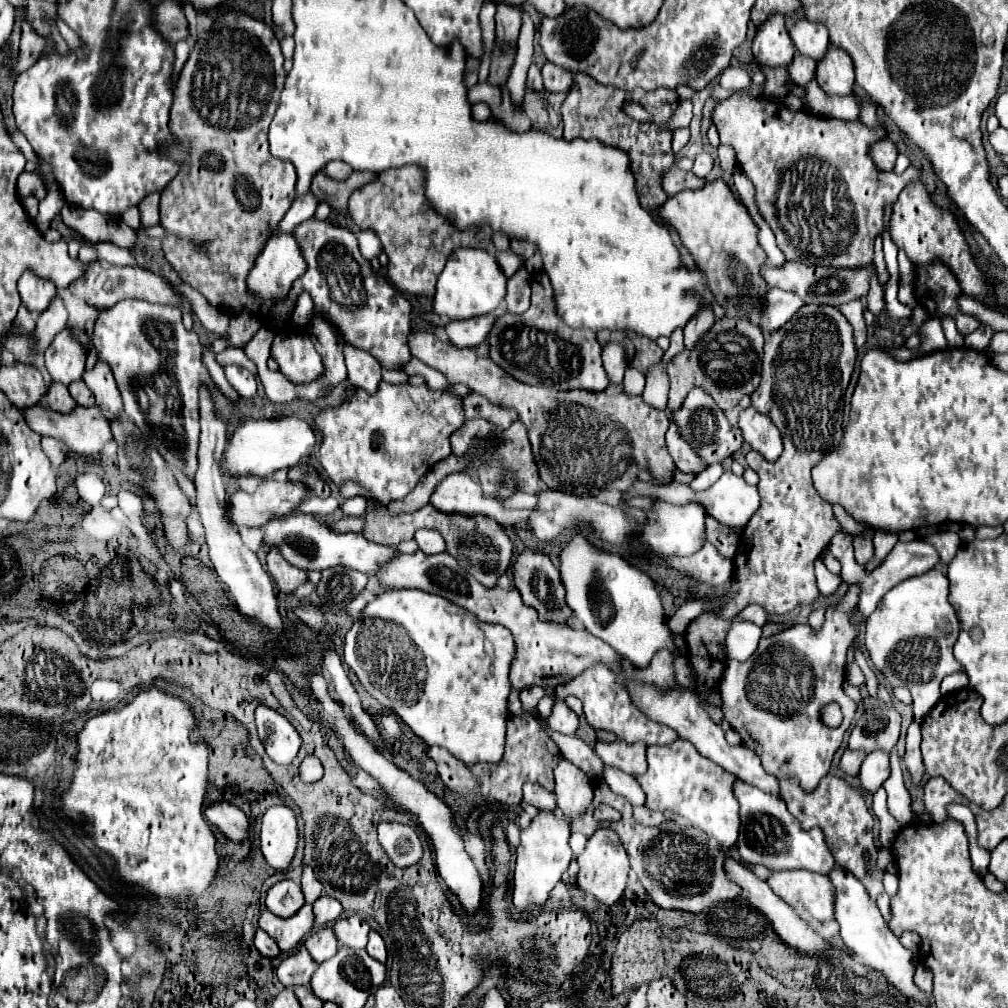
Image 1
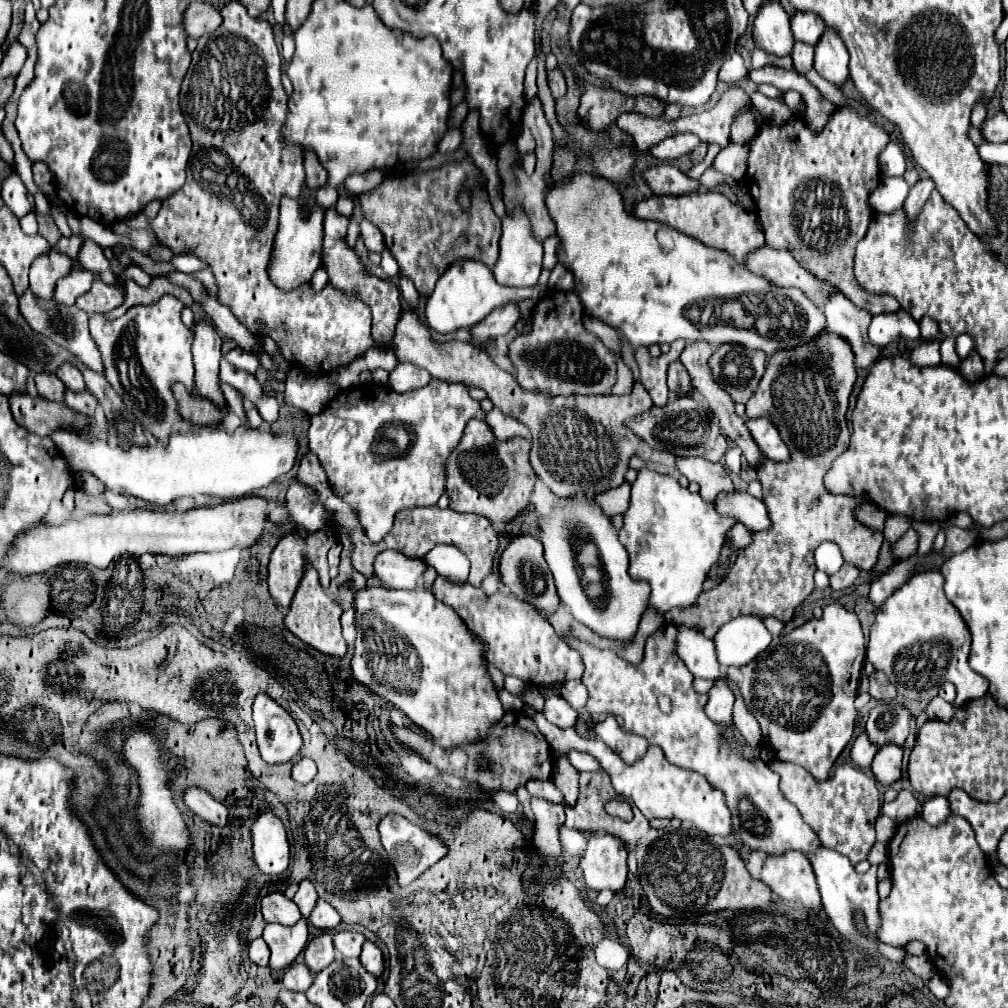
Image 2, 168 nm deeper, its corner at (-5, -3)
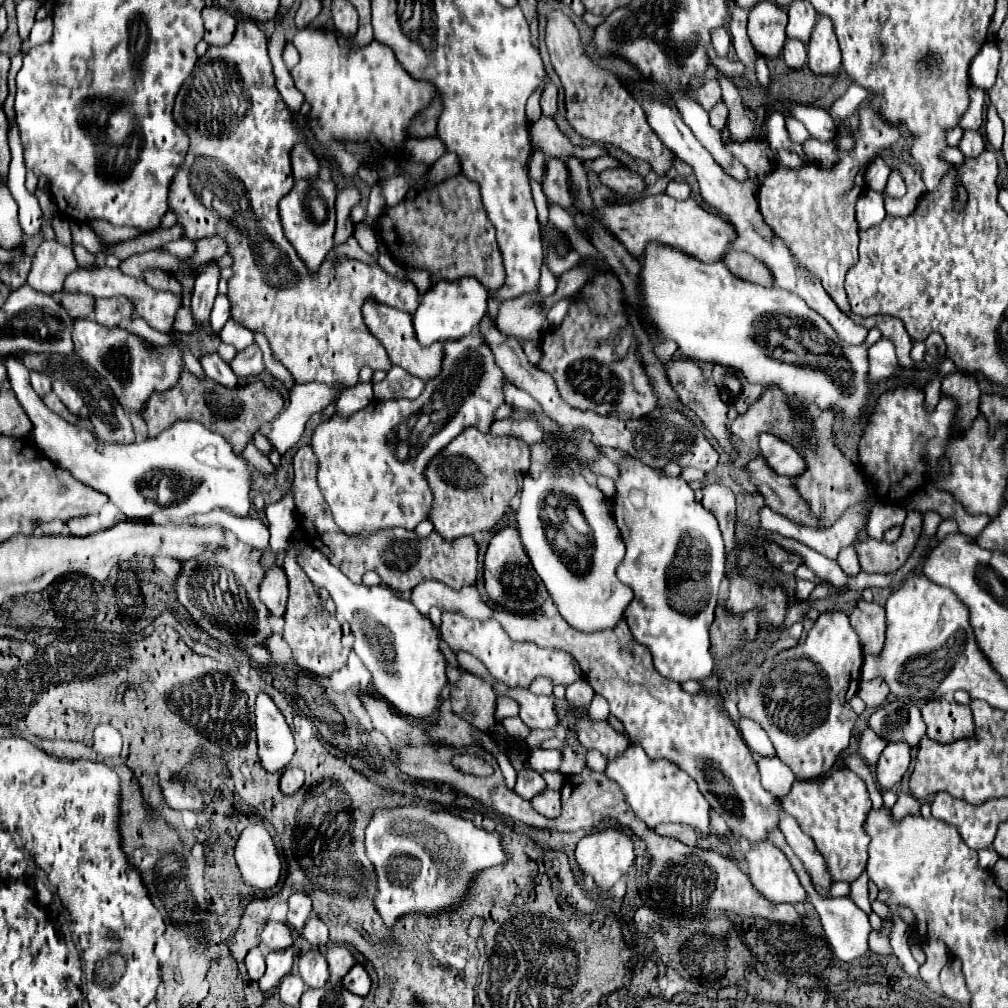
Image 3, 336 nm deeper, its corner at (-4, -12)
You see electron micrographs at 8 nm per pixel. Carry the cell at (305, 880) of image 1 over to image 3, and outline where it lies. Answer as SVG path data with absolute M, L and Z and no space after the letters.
M293 894L289 898L289 912L287 912L287 922L289 926L295 926L301 930L311 914L311 898L305 894Z

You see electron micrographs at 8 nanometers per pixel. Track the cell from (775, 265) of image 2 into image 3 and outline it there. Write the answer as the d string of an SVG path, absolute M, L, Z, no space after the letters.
M729 250L727 258L723 258L725 266L735 272L735 276L755 282L755 284L763 284L767 288L771 288L775 284L773 272L757 258L753 258L747 252L739 252L739 250Z

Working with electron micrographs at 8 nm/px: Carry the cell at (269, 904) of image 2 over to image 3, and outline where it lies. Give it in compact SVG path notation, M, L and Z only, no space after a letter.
M269 920L261 932L263 942L269 946L269 950L281 950L293 944L291 928L285 922L273 922Z

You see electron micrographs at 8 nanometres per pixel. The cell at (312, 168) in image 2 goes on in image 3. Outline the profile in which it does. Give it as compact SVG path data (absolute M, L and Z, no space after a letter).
M297 144L291 150L291 160L293 160L291 164L293 164L295 180L307 180L307 178L319 176L319 170L321 170L319 158L305 144Z

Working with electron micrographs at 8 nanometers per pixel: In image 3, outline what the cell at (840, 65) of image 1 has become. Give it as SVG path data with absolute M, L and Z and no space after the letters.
M821 18L815 24L815 34L807 46L809 68L813 74L837 74L841 68L841 50L837 44L837 34L829 18Z

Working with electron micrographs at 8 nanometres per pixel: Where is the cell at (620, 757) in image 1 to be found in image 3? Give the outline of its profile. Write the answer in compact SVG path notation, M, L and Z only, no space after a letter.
M583 718L577 722L577 736L585 748L599 750L607 760L621 756L629 748L629 738L613 730L607 722L593 724L589 718Z

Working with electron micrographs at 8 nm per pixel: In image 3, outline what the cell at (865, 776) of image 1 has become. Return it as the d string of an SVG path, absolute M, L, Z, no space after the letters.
M887 744L879 762L877 762L877 782L883 790L893 788L911 764L911 750L907 744Z

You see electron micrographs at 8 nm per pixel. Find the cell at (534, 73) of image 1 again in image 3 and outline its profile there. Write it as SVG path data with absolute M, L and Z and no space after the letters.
M557 156L545 158L545 178L541 186L549 204L557 204L561 208L573 206L573 196L569 194L569 172L561 158Z

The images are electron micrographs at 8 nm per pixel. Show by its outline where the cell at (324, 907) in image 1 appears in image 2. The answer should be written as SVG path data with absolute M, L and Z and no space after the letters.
M318 899L318 903L316 903L316 907L314 907L314 911L312 911L308 921L314 927L322 929L322 931L332 931L340 923L340 915L336 913L336 909L332 905L328 905L326 901Z

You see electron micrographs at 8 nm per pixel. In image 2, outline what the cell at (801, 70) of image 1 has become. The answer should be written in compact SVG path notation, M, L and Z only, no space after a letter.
M796 41L794 47L792 47L790 57L792 57L794 67L798 69L798 73L806 73L806 71L810 71L812 65L814 65L814 47Z

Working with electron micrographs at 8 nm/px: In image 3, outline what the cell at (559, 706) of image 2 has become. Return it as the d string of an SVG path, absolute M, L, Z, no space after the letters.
M505 688L501 694L515 698L521 704L519 718L525 722L525 726L543 730L553 730L559 726L559 716L551 696L533 696L529 690L511 690L511 688Z

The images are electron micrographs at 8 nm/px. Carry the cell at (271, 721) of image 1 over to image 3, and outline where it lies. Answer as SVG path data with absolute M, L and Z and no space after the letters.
M263 692L257 696L255 704L255 730L261 766L267 772L283 770L295 754L295 740L283 714Z

